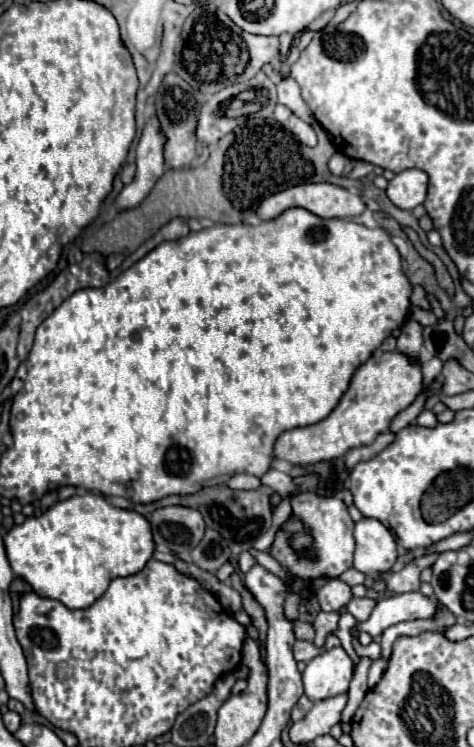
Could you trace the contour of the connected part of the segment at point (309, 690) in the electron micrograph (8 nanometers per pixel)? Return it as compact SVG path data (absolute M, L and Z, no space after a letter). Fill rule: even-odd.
M339 646L313 658L303 670L303 690L311 702L327 700L349 690L353 662Z

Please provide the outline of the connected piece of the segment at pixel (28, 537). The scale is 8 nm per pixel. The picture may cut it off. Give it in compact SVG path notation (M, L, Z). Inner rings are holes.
M85 492L57 502L39 518L27 518L21 526L13 526L5 534L5 548L13 572L25 578L37 594L55 598L67 608L75 610L89 608L107 590L113 578L133 576L141 572L155 552L155 542L151 524L145 516L135 510L121 510L107 502L105 496Z

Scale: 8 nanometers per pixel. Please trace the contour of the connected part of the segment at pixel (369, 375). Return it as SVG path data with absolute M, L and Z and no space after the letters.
M375 352L363 366L357 368L349 390L343 394L337 408L321 422L293 428L281 434L275 442L275 458L291 464L315 464L321 460L341 458L347 450L369 446L379 432L385 432L391 420L413 404L417 394L423 392L421 362L411 360L403 352Z

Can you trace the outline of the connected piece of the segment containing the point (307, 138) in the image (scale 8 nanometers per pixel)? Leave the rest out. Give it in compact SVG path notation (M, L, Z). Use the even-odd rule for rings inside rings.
M291 114L291 118L287 120L287 130L295 138L299 138L299 142L303 142L305 146L315 146L317 144L317 136L315 136L313 128L307 122L303 122L301 118L297 118L295 114Z

